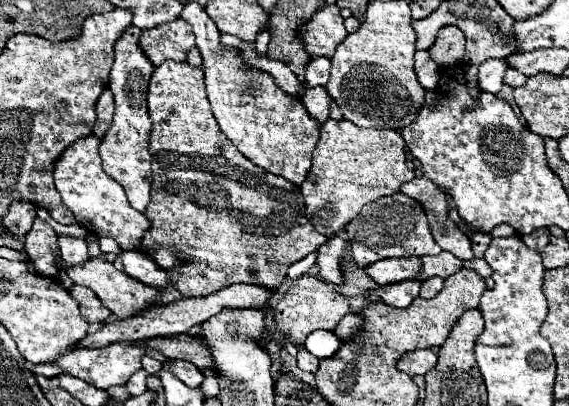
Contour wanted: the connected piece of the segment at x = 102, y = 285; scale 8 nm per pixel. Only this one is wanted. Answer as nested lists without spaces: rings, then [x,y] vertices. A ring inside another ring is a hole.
[[[91,256],[89,260],[85,260],[83,264],[77,264],[77,266],[67,266],[65,268],[67,276],[73,280],[73,284],[81,284],[81,286],[87,286],[91,288],[97,298],[113,312],[115,318],[123,320],[123,318],[131,318],[133,314],[153,306],[153,300],[157,296],[157,288],[149,288],[141,282],[135,282],[133,278],[129,278],[125,272],[117,270],[113,266],[113,262],[109,262],[105,256]]]

